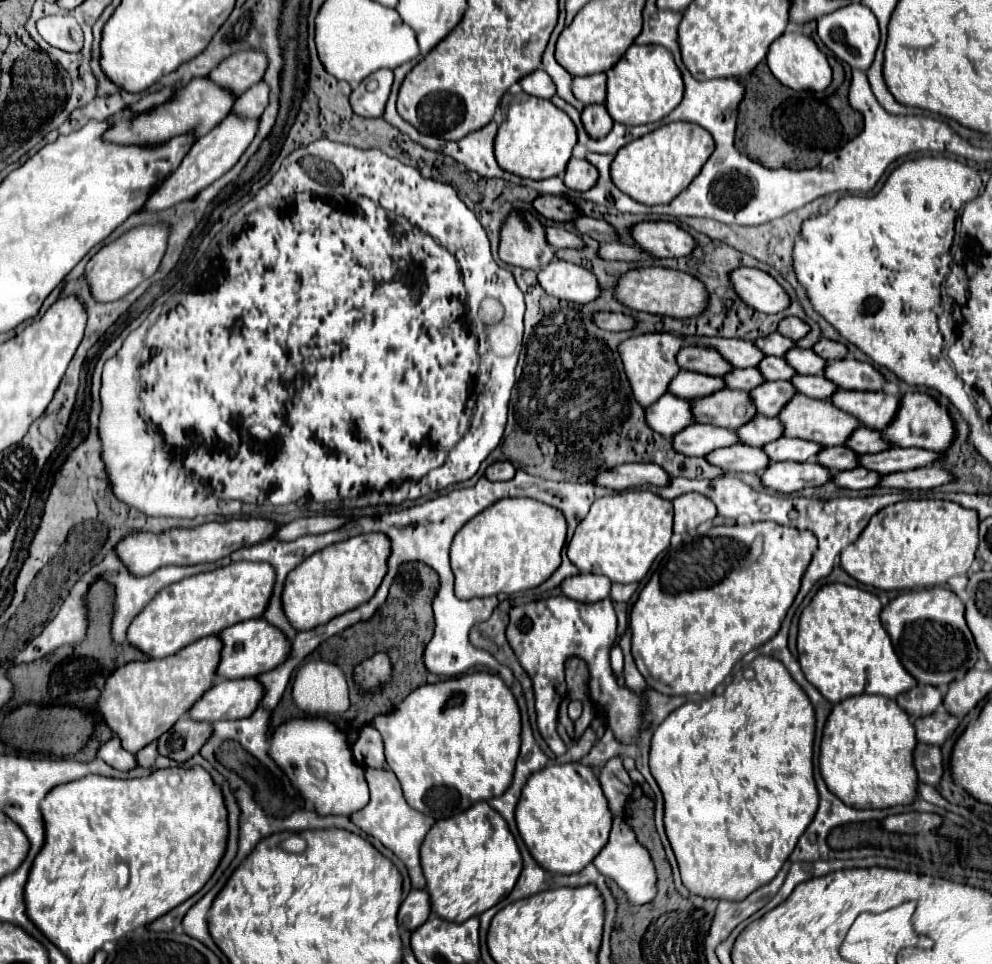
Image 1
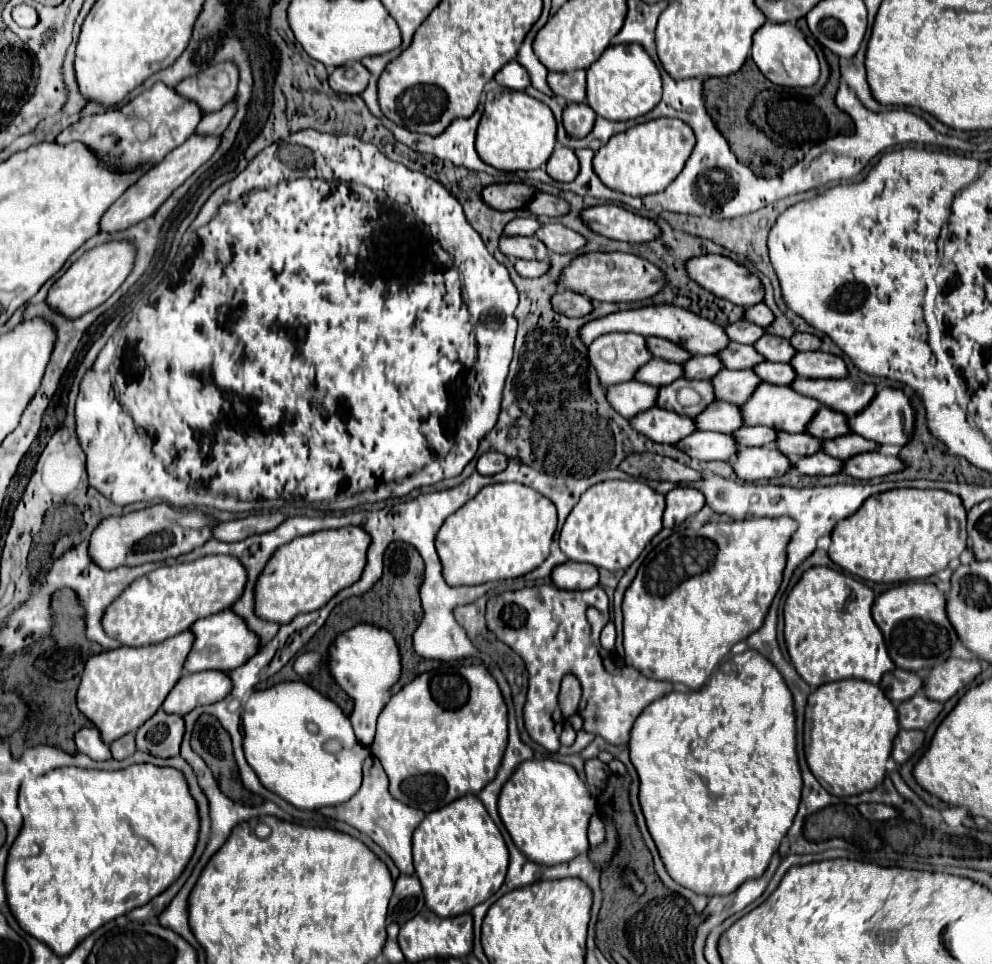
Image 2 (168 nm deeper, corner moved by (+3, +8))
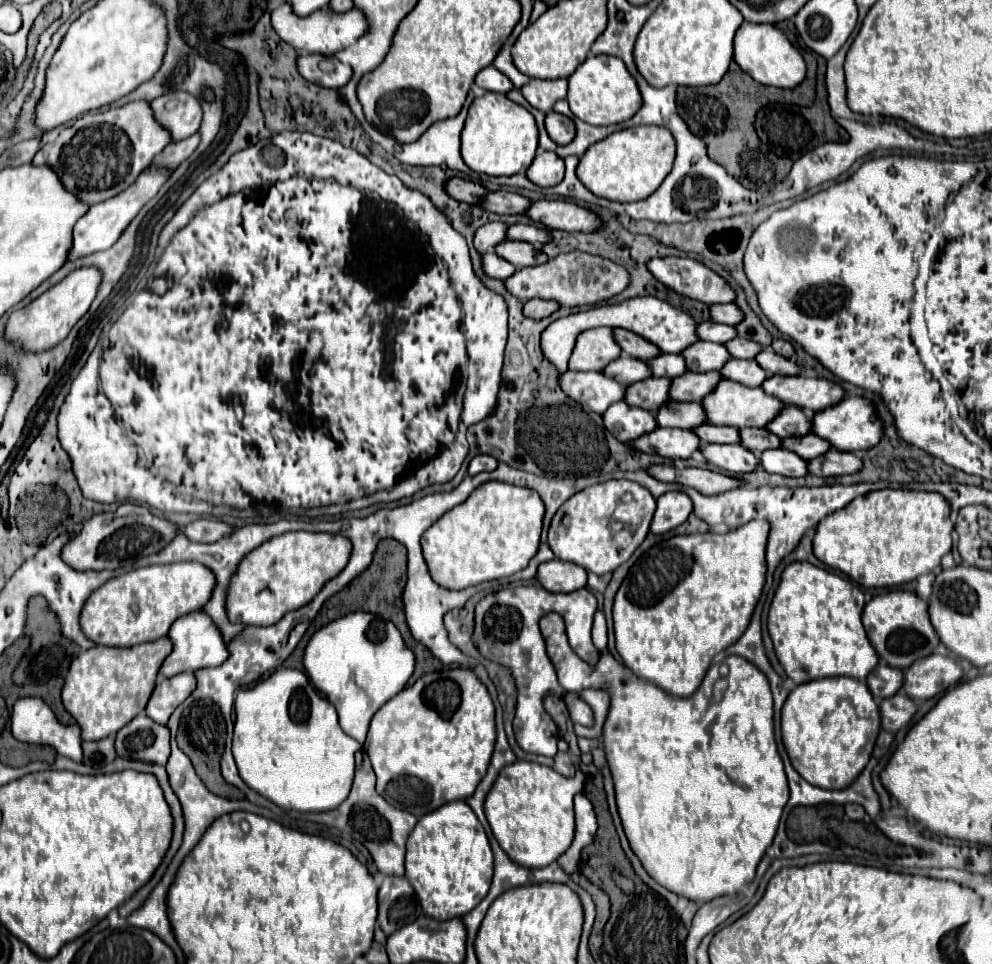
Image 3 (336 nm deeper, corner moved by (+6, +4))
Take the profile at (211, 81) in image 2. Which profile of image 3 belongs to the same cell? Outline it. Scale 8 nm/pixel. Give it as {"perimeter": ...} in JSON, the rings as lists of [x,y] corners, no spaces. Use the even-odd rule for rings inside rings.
{"perimeter":[[[168,91],[152,101],[156,119],[172,133],[174,141],[186,139],[200,129],[202,107],[196,95],[186,91]]]}

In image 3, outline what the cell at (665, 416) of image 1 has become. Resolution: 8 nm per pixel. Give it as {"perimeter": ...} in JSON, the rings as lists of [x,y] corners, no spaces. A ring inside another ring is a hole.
{"perimeter":[[[566,371],[560,377],[560,385],[568,397],[590,407],[594,413],[604,413],[612,403],[624,401],[626,387],[608,379],[602,373],[576,373]]]}

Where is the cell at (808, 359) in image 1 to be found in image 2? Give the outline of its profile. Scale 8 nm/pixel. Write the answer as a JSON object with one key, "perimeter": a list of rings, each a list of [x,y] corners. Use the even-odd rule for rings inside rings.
{"perimeter":[[[763,335],[763,337],[759,337],[759,341],[755,341],[753,347],[767,361],[787,363],[795,355],[795,349],[791,347],[791,343],[787,339],[783,339],[783,337],[775,337],[775,335]]]}

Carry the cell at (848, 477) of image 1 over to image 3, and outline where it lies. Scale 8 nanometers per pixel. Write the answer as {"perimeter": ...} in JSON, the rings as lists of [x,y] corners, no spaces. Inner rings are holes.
{"perimeter":[[[770,449],[760,457],[762,469],[768,473],[778,473],[784,477],[806,477],[808,475],[808,461],[788,449]]]}

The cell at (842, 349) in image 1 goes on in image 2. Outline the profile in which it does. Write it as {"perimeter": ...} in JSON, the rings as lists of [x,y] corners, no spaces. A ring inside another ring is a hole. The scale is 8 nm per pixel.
{"perimeter":[[[795,333],[795,335],[789,339],[789,343],[791,343],[797,351],[817,351],[819,345],[821,345],[819,337],[815,337],[815,335],[811,335],[811,333]]]}

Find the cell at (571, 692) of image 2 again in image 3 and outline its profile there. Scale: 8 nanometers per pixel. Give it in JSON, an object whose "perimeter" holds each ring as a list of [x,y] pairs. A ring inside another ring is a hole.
{"perimeter":[[[548,613],[546,617],[542,617],[540,631],[544,635],[546,651],[548,651],[548,657],[554,665],[554,669],[556,669],[558,681],[568,693],[580,693],[582,689],[588,689],[592,685],[608,685],[608,689],[612,689],[612,711],[608,713],[608,725],[604,725],[604,751],[606,751],[608,765],[610,765],[610,771],[612,771],[612,777],[614,777],[616,803],[618,803],[618,813],[622,817],[624,831],[628,835],[628,841],[630,841],[634,853],[640,857],[640,861],[646,867],[646,871],[650,873],[650,877],[654,877],[662,887],[666,887],[666,889],[670,889],[670,891],[674,891],[682,897],[688,897],[696,903],[706,903],[706,901],[712,901],[712,899],[722,897],[722,895],[738,893],[744,885],[748,885],[754,879],[756,867],[758,867],[760,859],[764,857],[768,845],[772,843],[772,839],[776,835],[776,829],[778,829],[778,823],[780,823],[780,817],[782,817],[782,811],[784,811],[784,807],[790,799],[790,789],[788,789],[788,779],[786,779],[786,773],[784,773],[784,763],[782,763],[782,757],[778,753],[778,745],[776,745],[776,737],[774,737],[774,699],[772,699],[772,691],[770,691],[770,685],[768,685],[768,679],[764,677],[764,673],[760,669],[756,669],[756,665],[746,661],[744,657],[730,655],[724,661],[730,669],[728,675],[726,675],[728,687],[722,693],[722,699],[718,703],[710,703],[710,693],[714,689],[714,683],[720,679],[718,665],[712,665],[708,669],[700,689],[694,695],[674,697],[674,695],[662,691],[660,687],[656,687],[652,683],[640,681],[630,669],[620,665],[608,651],[602,653],[596,667],[586,665],[570,649],[570,645],[566,643],[566,627],[564,627],[564,621],[558,613]]]}

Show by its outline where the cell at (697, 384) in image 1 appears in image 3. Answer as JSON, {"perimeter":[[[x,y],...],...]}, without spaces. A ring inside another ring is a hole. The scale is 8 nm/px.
{"perimeter":[[[620,357],[620,361],[612,361],[612,365],[608,365],[608,369],[604,369],[604,375],[608,375],[614,381],[620,381],[622,385],[632,385],[636,381],[644,381],[652,377],[652,369],[648,363],[634,359],[634,357]]]}

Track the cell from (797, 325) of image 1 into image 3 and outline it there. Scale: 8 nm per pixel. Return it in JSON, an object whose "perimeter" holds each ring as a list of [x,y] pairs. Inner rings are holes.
{"perimeter":[[[710,305],[710,313],[712,313],[712,321],[718,323],[726,323],[726,325],[738,325],[744,319],[744,313],[738,305]]]}

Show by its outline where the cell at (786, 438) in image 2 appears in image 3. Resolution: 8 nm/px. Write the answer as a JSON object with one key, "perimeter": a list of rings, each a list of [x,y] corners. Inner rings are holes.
{"perimeter":[[[742,429],[740,433],[744,433],[742,445],[746,449],[752,449],[752,453],[756,453],[758,457],[768,449],[780,449],[782,447],[782,439],[774,433],[770,433],[768,429]]]}

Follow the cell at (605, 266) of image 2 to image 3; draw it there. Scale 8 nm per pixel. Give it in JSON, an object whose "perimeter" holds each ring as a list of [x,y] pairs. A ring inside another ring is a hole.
{"perimeter":[[[584,251],[562,253],[544,265],[520,269],[506,281],[508,291],[524,301],[532,299],[532,297],[554,299],[562,307],[580,307],[580,305],[602,303],[602,301],[608,301],[610,297],[622,293],[628,285],[630,285],[630,273],[622,265],[618,265],[610,259],[598,257],[598,255],[584,253]]]}

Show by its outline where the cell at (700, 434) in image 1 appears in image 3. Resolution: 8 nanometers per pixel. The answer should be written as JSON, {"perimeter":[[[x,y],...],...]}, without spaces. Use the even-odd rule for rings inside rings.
{"perimeter":[[[626,403],[612,405],[612,409],[608,409],[608,413],[604,413],[602,417],[604,417],[606,429],[624,443],[634,441],[658,429],[654,413],[640,407],[630,407]]]}

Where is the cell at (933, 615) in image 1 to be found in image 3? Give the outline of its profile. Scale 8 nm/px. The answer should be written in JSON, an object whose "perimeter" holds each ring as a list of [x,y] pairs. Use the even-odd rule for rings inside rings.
{"perimeter":[[[890,591],[884,595],[874,597],[862,613],[862,623],[868,633],[870,643],[874,645],[880,659],[896,669],[906,671],[914,661],[926,659],[934,653],[940,645],[940,637],[936,635],[930,615],[928,615],[928,601],[920,599],[914,591]]]}

